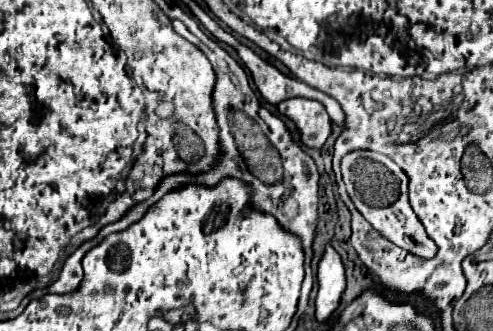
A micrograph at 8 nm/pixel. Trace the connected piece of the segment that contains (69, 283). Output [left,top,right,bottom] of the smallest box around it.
[24,240,94,304]

